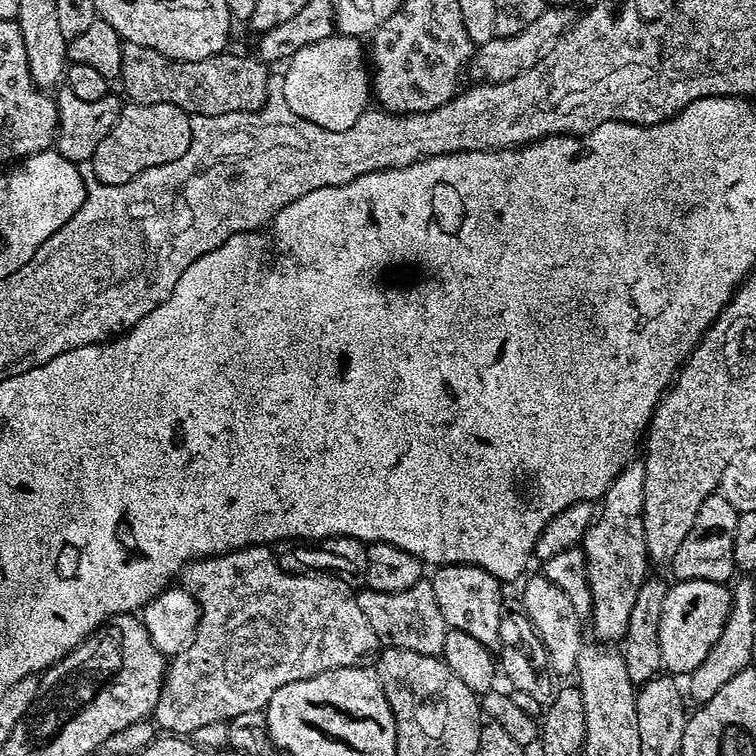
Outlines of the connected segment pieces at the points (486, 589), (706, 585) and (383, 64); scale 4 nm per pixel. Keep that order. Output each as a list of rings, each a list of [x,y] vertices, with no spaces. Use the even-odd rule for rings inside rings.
[[[446,564],[435,569],[430,579],[434,586],[434,598],[438,598],[438,610],[449,628],[463,630],[473,638],[478,638],[482,646],[493,650],[502,644],[502,620],[500,624],[500,607],[504,600],[500,597],[501,581],[496,580],[477,564]]]
[[[676,580],[669,587],[666,602],[662,602],[662,622],[658,626],[658,642],[662,642],[662,662],[669,673],[684,678],[695,668],[702,666],[706,654],[710,654],[710,648],[714,646],[714,642],[718,642],[718,634],[722,634],[722,626],[726,626],[731,605],[732,593],[728,584],[705,580]]]
[[[466,22],[460,24],[460,28],[385,28],[384,26],[375,32],[371,37],[372,48],[370,44],[370,56],[372,56],[376,62],[376,68],[374,64],[374,96],[380,99],[379,107],[386,112],[397,112],[399,108],[420,108],[423,112],[429,112],[448,104],[451,100],[455,99],[458,93],[461,91],[462,85],[460,85],[460,75],[464,72],[464,67],[471,65],[474,60],[474,45],[470,34],[466,32]]]

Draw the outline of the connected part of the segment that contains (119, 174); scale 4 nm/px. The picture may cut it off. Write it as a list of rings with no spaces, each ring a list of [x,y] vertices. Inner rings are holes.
[[[132,102],[121,107],[114,130],[102,138],[98,150],[92,155],[90,167],[96,171],[93,172],[95,179],[101,180],[103,184],[125,184],[146,170],[160,168],[182,158],[191,141],[192,116],[176,104]]]

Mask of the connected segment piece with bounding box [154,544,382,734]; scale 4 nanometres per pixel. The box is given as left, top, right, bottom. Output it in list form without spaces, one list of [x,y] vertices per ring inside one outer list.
[[[250,544],[247,548],[235,548],[232,552],[222,553],[221,556],[206,556],[203,560],[193,561],[183,569],[182,584],[200,603],[200,625],[194,642],[190,642],[190,646],[178,653],[171,661],[168,675],[165,677],[163,694],[158,700],[154,713],[155,723],[168,734],[191,734],[200,726],[209,725],[212,722],[233,720],[238,718],[238,714],[246,714],[249,710],[267,709],[270,698],[274,698],[274,694],[278,694],[282,686],[290,686],[290,682],[314,678],[326,670],[359,668],[367,665],[382,648],[378,634],[374,634],[370,622],[366,622],[366,614],[362,614],[362,606],[358,606],[356,592],[349,581],[331,574],[305,574],[282,570],[273,549],[263,544]]]

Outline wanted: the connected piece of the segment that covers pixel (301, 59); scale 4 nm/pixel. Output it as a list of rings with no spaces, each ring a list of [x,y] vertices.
[[[333,34],[330,38],[322,38],[322,42],[314,42],[314,46],[305,46],[287,61],[284,72],[284,89],[282,95],[284,101],[306,122],[314,122],[314,126],[322,126],[326,130],[350,130],[354,122],[369,107],[370,100],[370,68],[364,65],[366,60],[366,48],[359,39],[354,36],[341,36]]]

